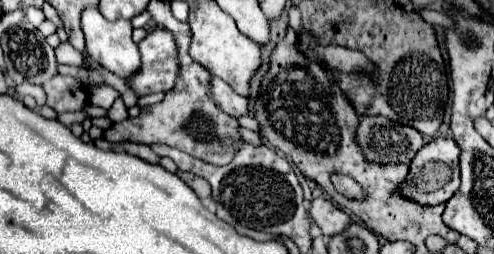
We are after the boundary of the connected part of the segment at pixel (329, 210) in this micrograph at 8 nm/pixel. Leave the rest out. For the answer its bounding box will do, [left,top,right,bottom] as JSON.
[311,198,349,236]

